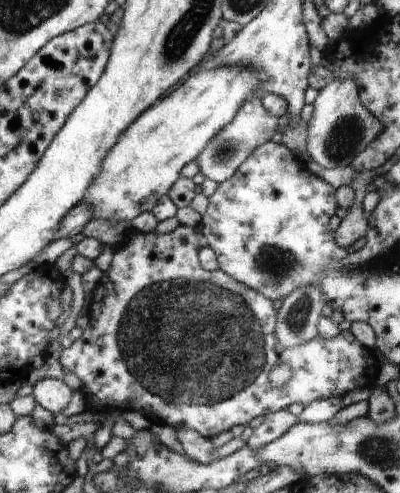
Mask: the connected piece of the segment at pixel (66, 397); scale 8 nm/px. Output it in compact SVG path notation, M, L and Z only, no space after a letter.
M44 377L33 386L33 399L50 414L57 415L68 406L72 390L62 379Z

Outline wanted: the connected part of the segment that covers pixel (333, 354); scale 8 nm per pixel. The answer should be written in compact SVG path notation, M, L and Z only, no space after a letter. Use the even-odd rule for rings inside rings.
M178 225L174 231L166 234L159 234L156 231L148 234L131 231L126 242L113 249L112 264L106 272L102 272L100 280L92 291L88 312L89 324L83 329L82 336L72 342L70 348L62 350L59 359L63 370L73 372L79 378L81 382L80 392L86 396L91 410L103 414L109 414L113 410L122 412L136 410L149 417L151 422L172 426L176 431L195 430L204 438L209 439L230 431L232 426L242 425L246 427L255 418L263 418L270 413L285 412L292 403L300 403L306 406L314 400L340 398L356 389L373 390L376 387L376 372L378 372L378 368L383 362L382 356L376 348L365 348L352 335L350 329L346 332L342 331L334 338L324 338L324 336L318 335L316 338L312 338L310 342L300 344L298 348L284 348L280 344L280 340L276 338L278 312L274 308L272 300L262 296L258 290L249 289L245 284L236 282L220 269L212 272L205 271L199 263L197 235L196 227L190 228L190 226L182 225ZM276 364L288 364L292 368L292 378L280 388L272 386L270 380L268 380L268 374L272 372L272 368Z

